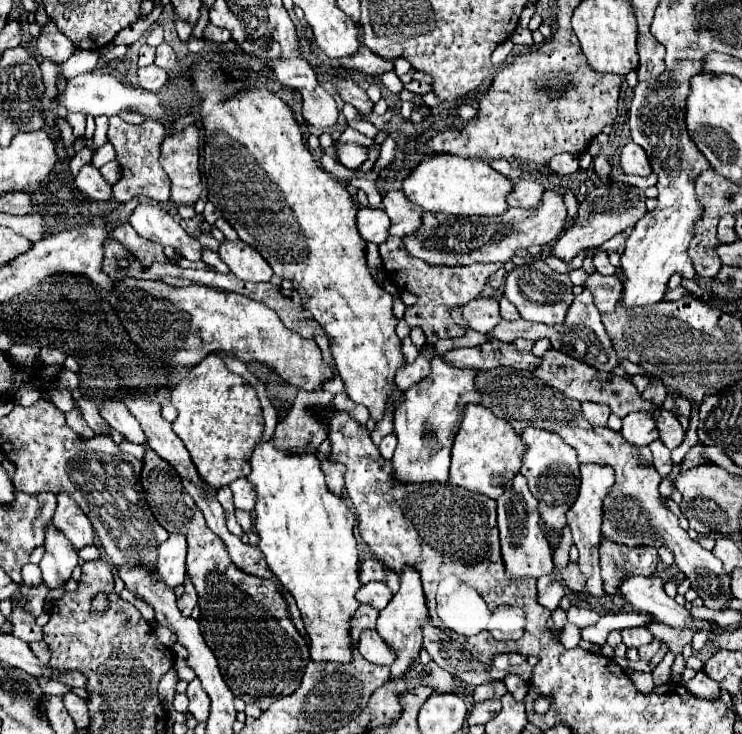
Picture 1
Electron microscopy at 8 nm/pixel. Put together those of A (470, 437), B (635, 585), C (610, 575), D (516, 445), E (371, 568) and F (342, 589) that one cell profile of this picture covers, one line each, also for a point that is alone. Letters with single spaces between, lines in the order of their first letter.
A D
B
C
E
F

